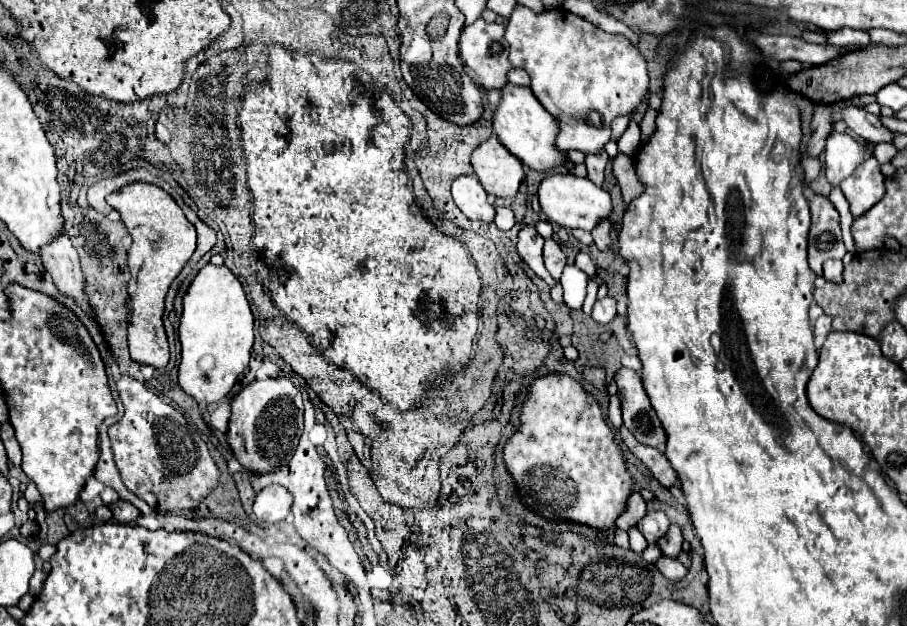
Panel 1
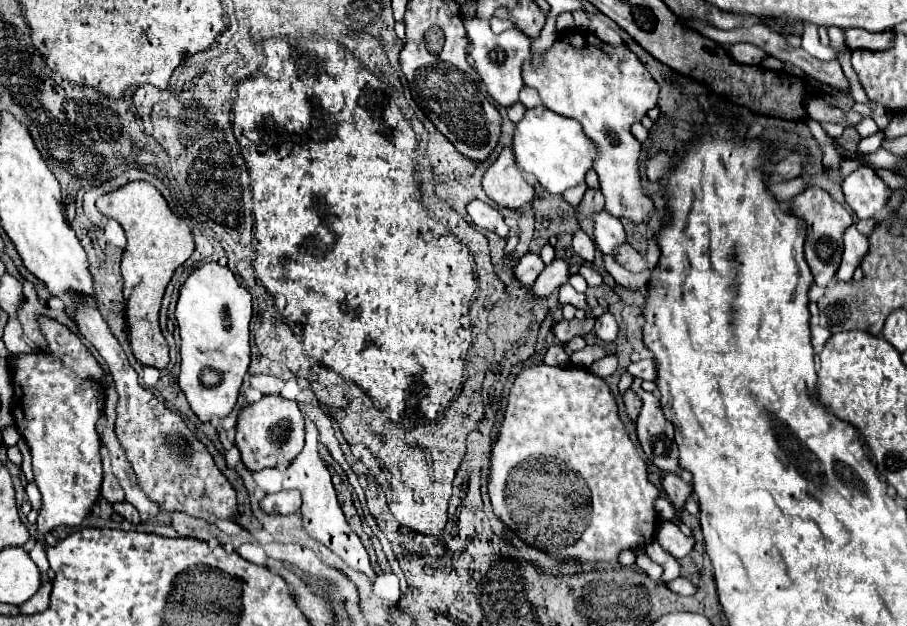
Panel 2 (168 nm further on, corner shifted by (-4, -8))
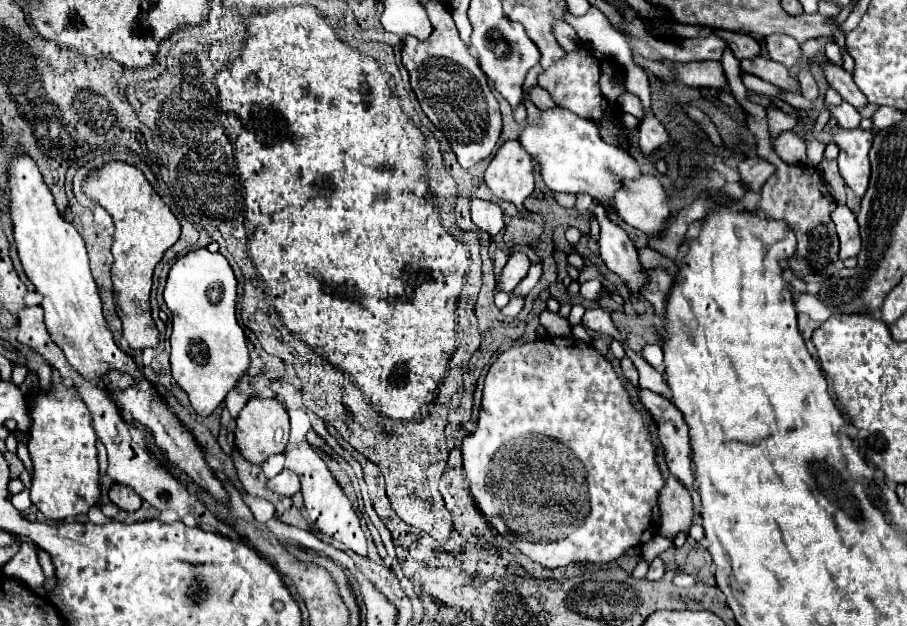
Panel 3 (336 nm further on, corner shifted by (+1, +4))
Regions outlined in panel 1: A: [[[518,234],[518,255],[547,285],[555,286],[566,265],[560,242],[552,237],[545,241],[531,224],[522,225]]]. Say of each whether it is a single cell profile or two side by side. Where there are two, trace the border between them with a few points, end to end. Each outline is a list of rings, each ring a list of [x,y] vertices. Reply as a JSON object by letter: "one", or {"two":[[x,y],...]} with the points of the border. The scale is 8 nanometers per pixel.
{"A":{"two":[[545,241],[541,253],[543,264],[557,281]]}}

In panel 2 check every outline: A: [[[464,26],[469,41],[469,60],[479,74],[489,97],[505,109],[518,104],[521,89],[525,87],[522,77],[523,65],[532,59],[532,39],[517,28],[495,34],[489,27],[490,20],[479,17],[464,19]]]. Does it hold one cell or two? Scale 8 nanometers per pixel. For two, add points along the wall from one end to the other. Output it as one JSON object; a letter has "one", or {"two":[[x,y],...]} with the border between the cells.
{"A":"one"}

